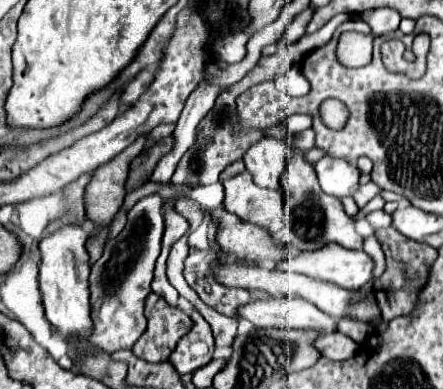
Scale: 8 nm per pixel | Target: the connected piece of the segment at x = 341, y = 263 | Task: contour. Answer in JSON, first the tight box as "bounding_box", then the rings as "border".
{"bounding_box":[276,244,374,290],"border":[[[326,244],[320,250],[304,250],[298,256],[276,264],[276,270],[280,270],[280,272],[304,274],[304,276],[310,276],[314,280],[330,282],[330,284],[336,284],[336,286],[346,288],[346,290],[356,290],[362,284],[366,284],[372,278],[372,268],[374,268],[374,262],[366,252],[348,250],[348,248],[342,248],[338,244]]]}

